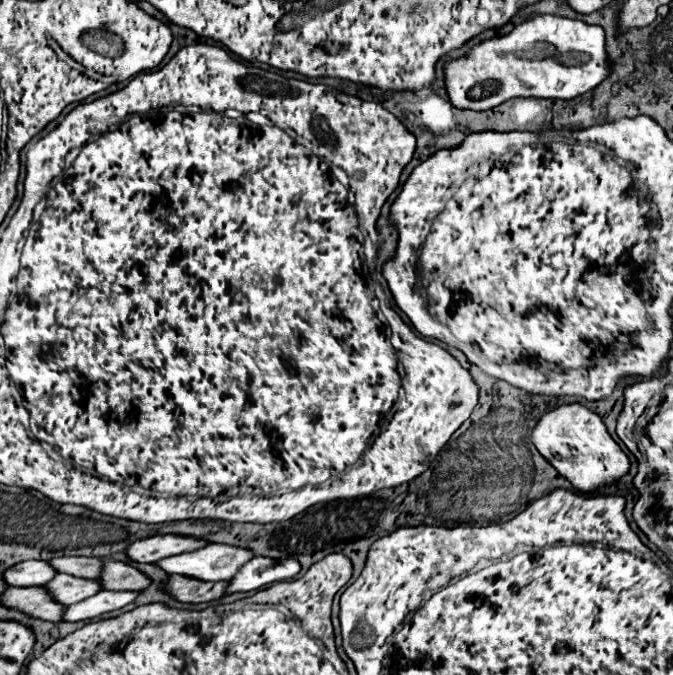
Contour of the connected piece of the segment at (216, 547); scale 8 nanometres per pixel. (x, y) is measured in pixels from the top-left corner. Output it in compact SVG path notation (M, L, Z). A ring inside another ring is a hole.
M207 544L193 552L163 558L157 562L157 566L169 576L179 574L201 582L219 582L231 580L239 566L243 566L251 558L251 552L243 552L243 548L227 548L227 544Z

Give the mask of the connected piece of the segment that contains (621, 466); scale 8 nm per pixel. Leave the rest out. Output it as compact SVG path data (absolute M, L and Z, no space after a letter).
M563 404L545 412L531 432L531 442L539 454L581 492L593 492L629 472L625 452L611 438L603 420L583 404Z

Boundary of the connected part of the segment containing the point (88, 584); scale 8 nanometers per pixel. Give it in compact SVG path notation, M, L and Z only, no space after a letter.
M55 574L53 580L49 580L43 588L51 596L51 600L63 606L77 604L101 590L97 586L97 580L79 580L75 576L65 576L65 574Z

